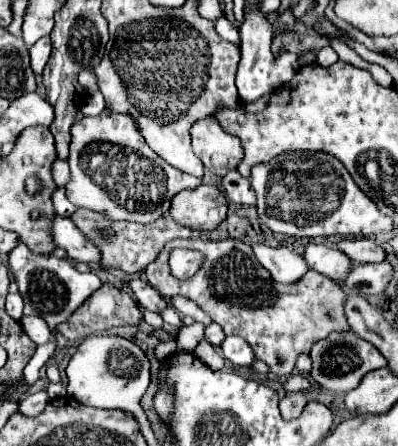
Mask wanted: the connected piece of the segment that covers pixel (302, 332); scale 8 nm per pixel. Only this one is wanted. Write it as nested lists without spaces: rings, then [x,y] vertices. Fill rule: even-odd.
[[[175,239],[165,245],[157,261],[147,265],[145,275],[151,287],[155,287],[163,297],[169,299],[173,295],[185,295],[195,301],[215,323],[219,323],[225,335],[243,337],[251,345],[255,357],[265,361],[269,365],[269,373],[277,377],[289,377],[295,369],[299,353],[309,353],[315,341],[321,341],[333,331],[351,331],[343,313],[347,295],[333,279],[309,269],[295,283],[277,283],[257,261],[251,245],[239,239]],[[175,247],[195,249],[207,257],[193,279],[179,281],[169,273],[167,261]]]

